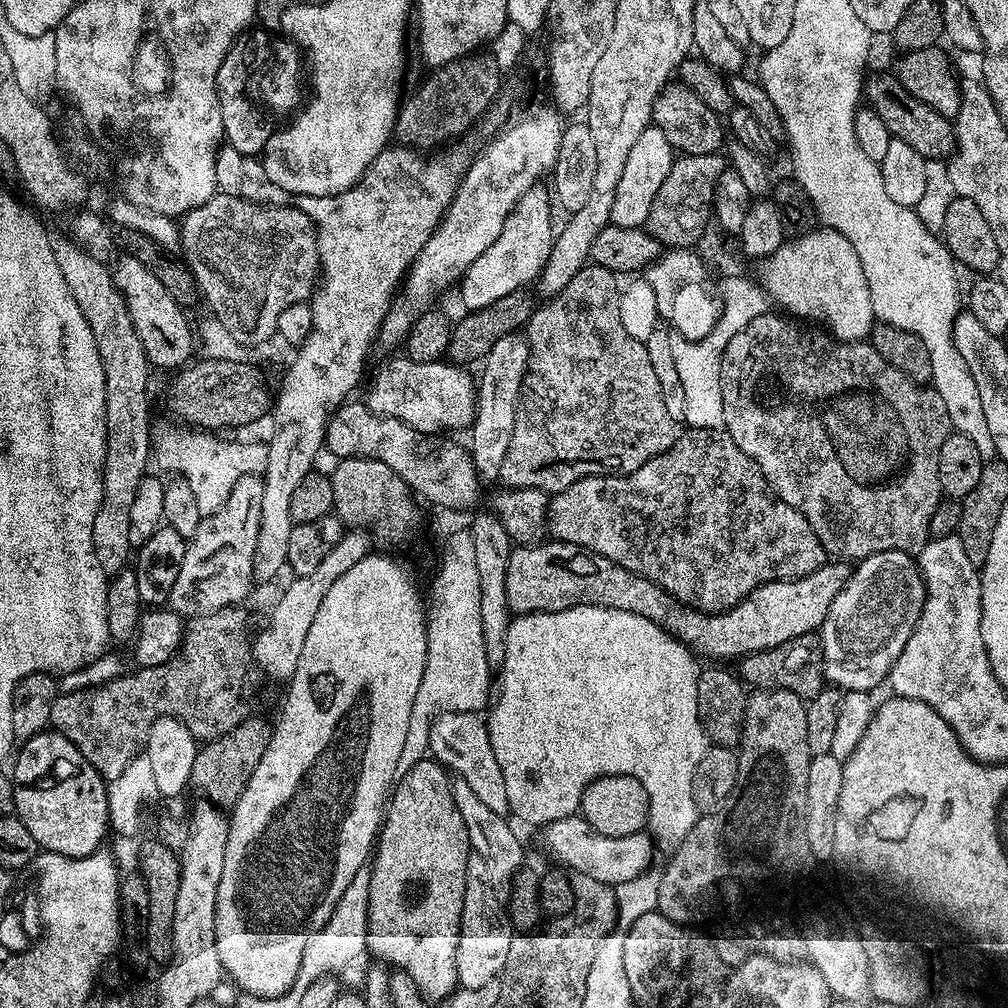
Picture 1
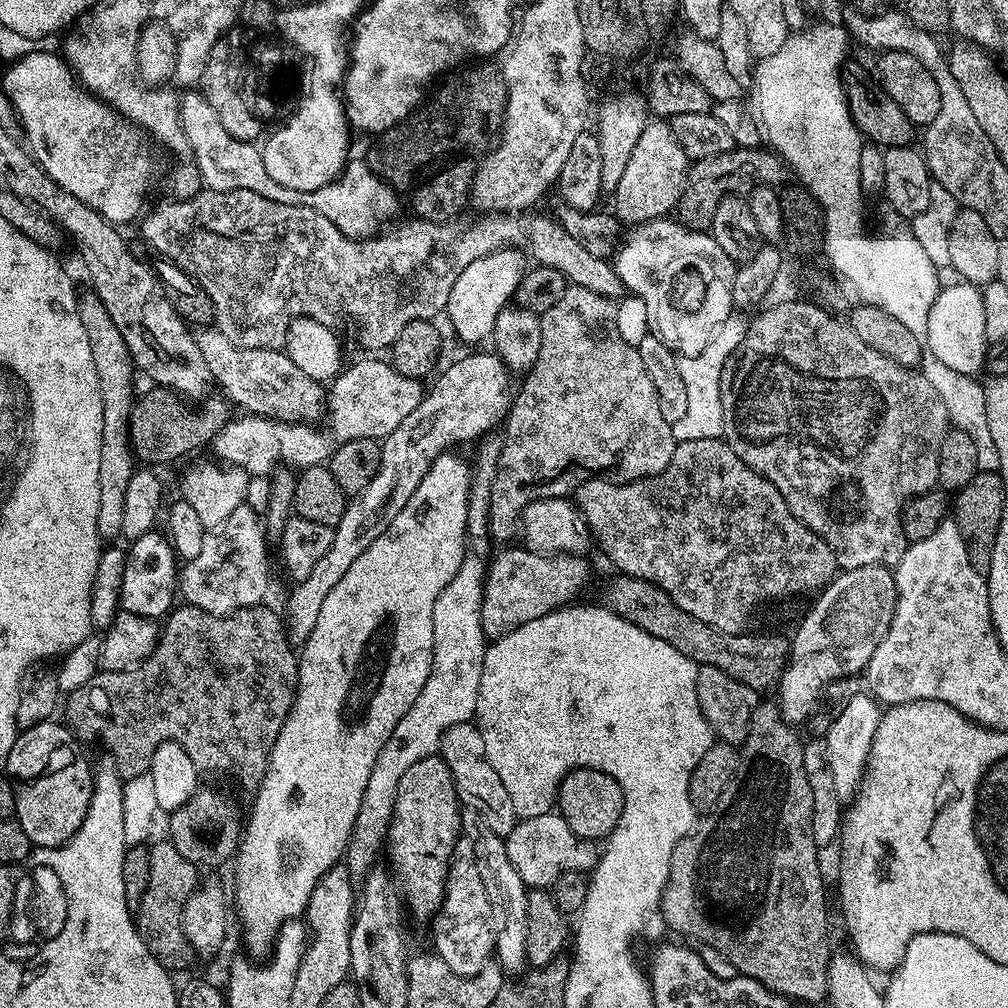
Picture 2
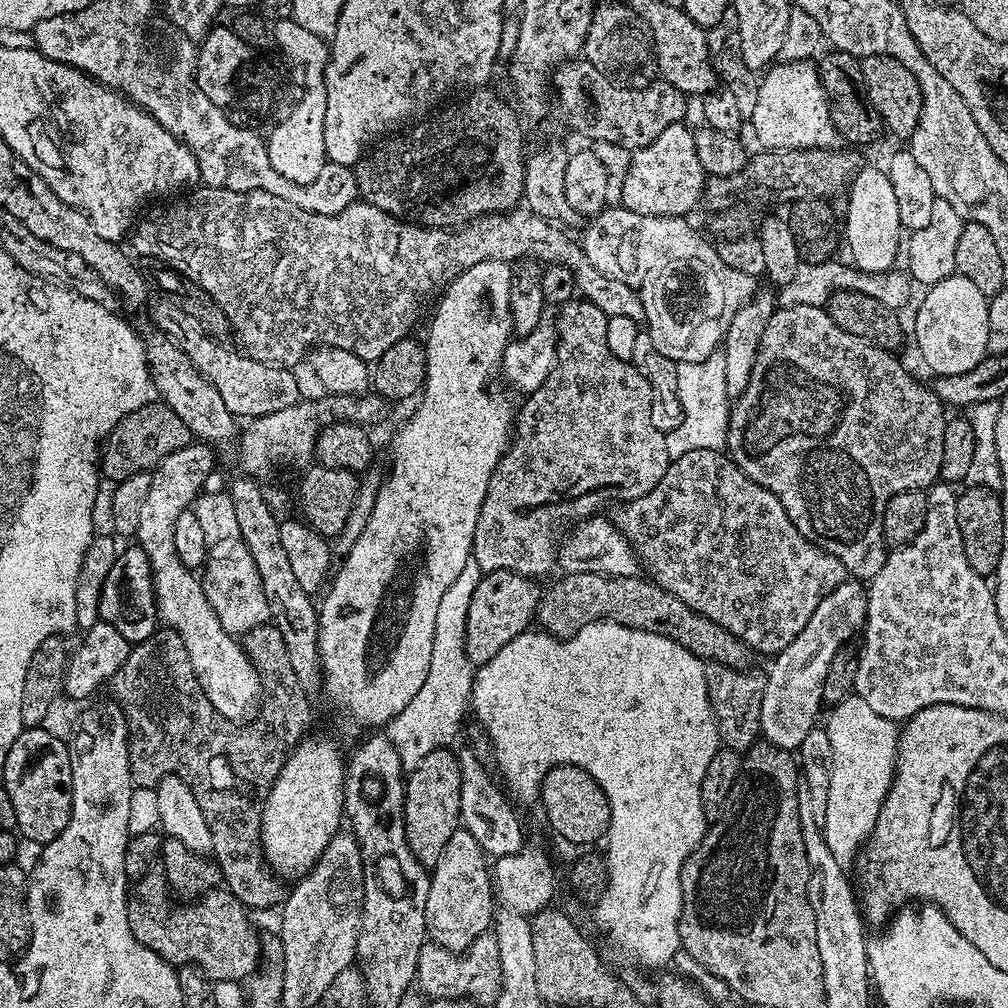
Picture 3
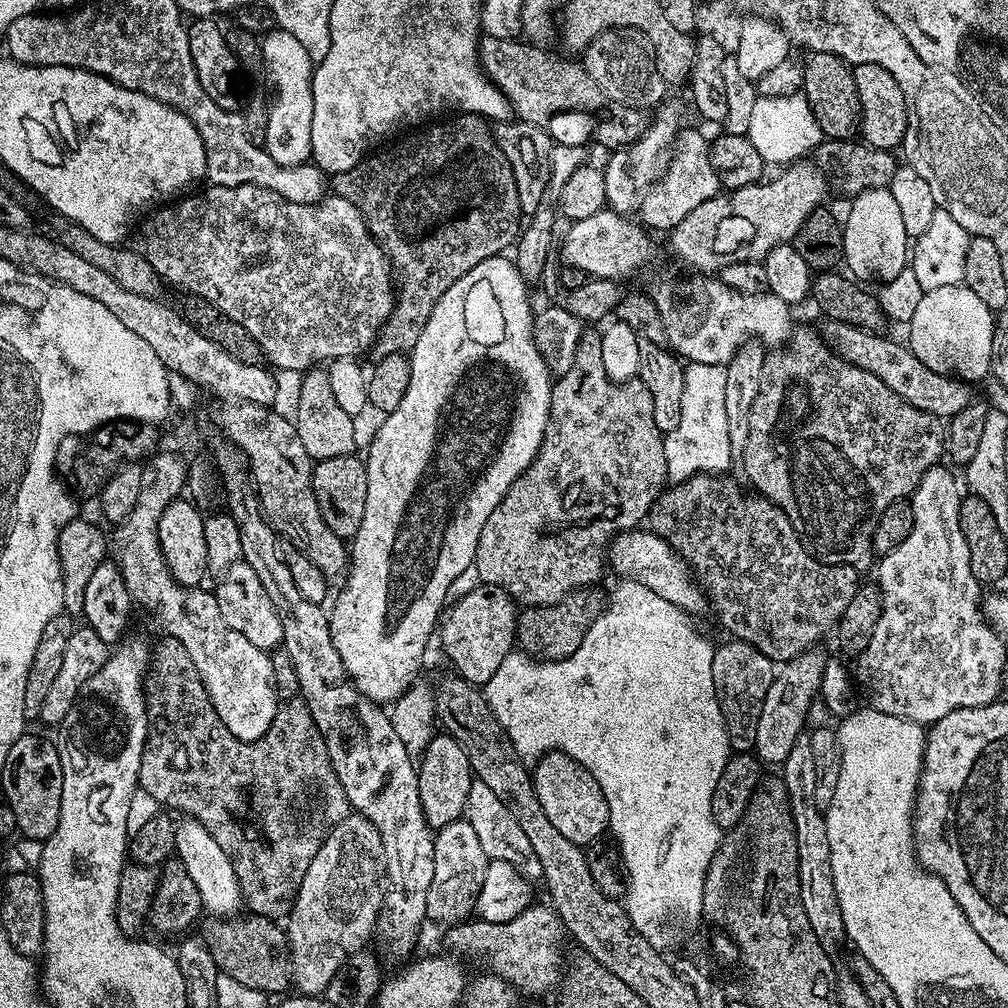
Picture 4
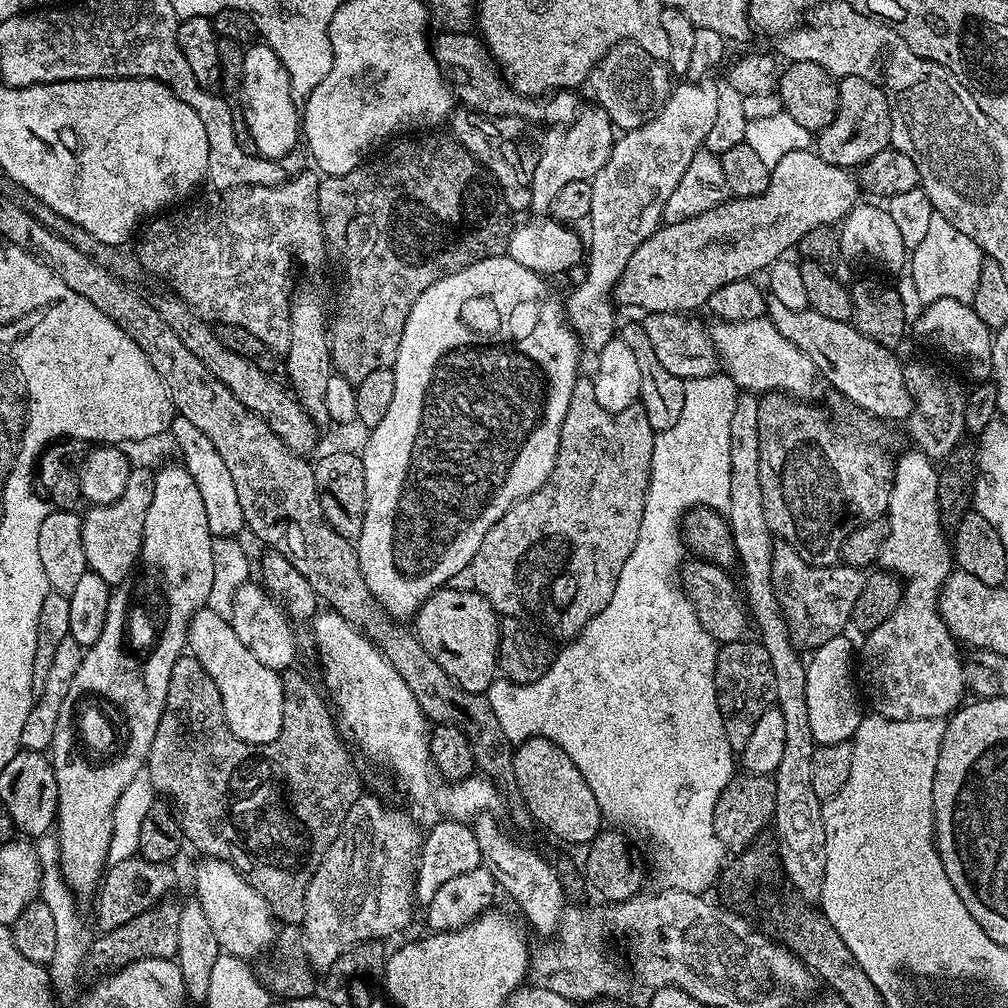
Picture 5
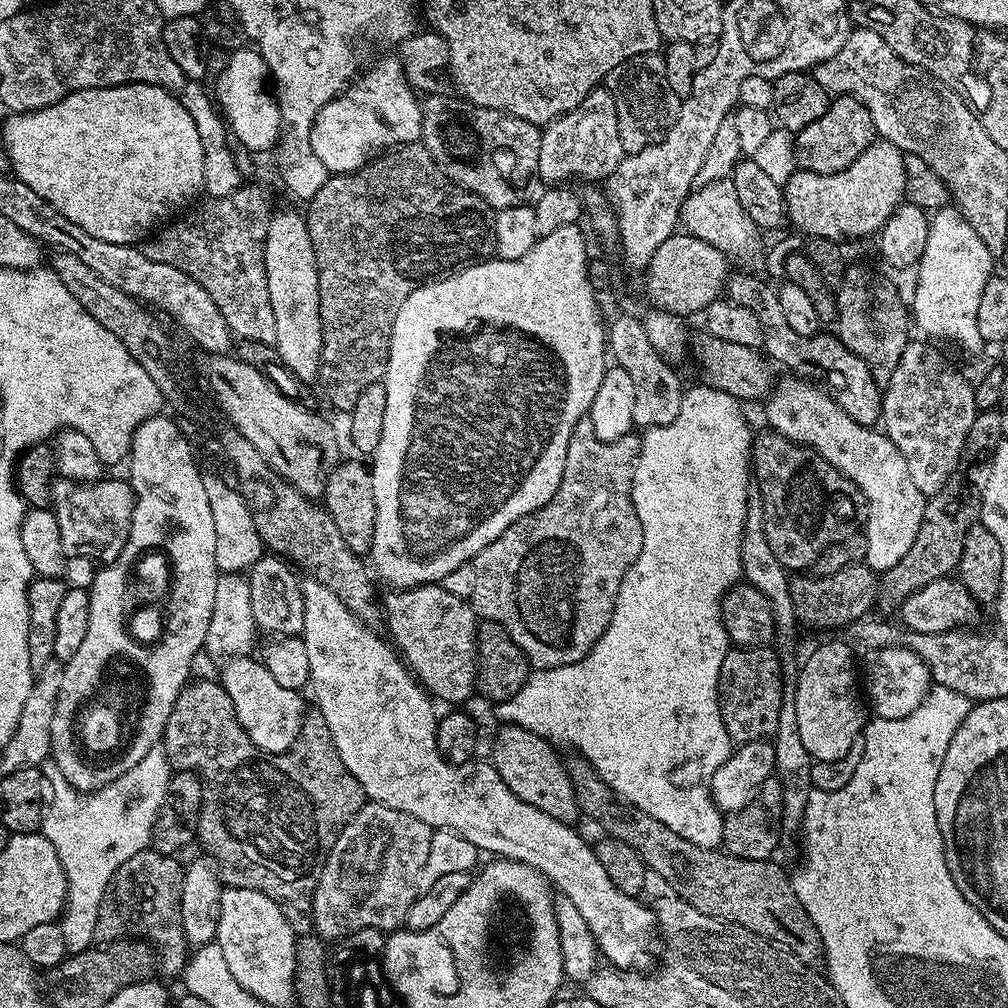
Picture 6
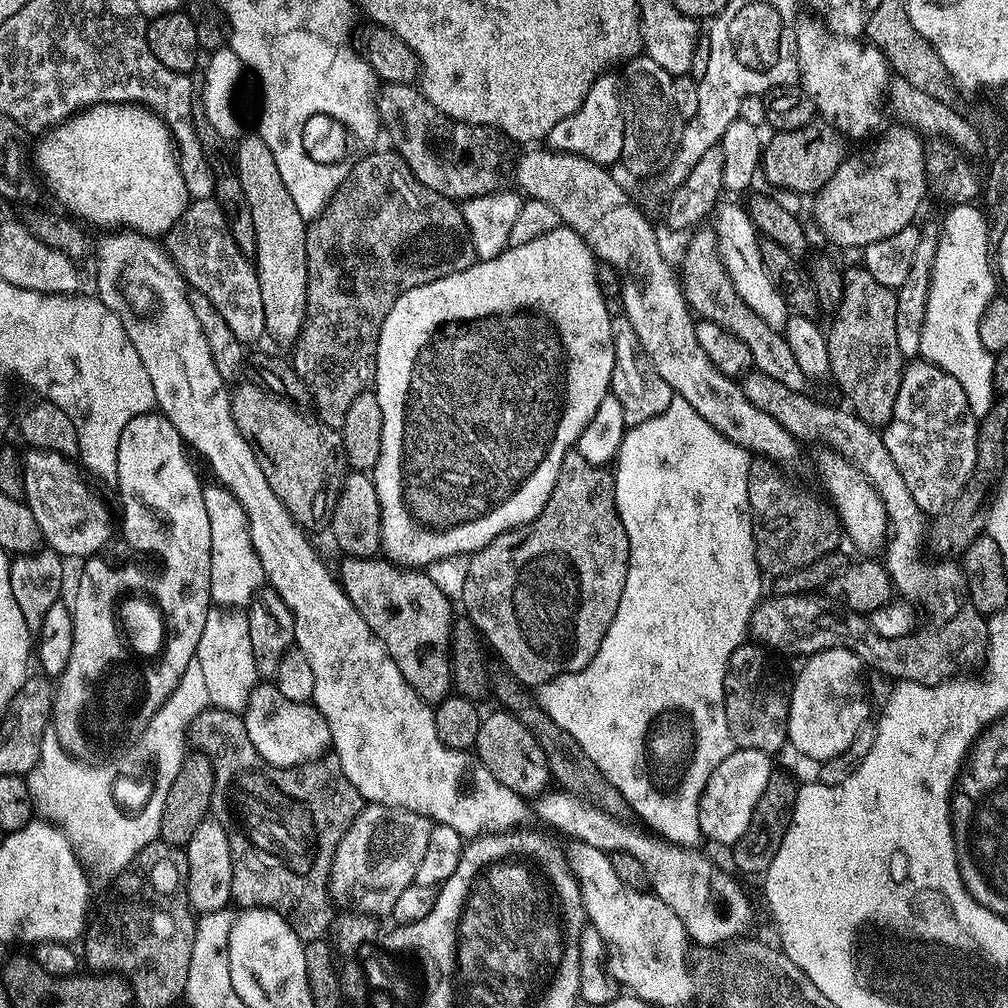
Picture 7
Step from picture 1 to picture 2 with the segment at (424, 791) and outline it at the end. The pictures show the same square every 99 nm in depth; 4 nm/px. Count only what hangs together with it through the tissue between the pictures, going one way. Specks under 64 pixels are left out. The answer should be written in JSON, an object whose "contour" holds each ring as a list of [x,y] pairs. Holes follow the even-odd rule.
{"contour":[[[439,754],[414,762],[414,766],[402,774],[402,782],[398,782],[392,823],[386,829],[386,852],[388,848],[388,860],[392,863],[391,871],[398,881],[403,903],[418,919],[427,921],[435,917],[444,901],[448,860],[461,836],[462,805],[456,795],[450,766],[446,766]]]}

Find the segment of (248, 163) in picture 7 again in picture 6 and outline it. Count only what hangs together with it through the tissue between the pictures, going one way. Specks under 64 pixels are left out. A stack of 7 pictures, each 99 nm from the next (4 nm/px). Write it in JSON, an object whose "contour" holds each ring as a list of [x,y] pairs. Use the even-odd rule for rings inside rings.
{"contour":[[[294,209],[273,211],[268,218],[264,239],[264,269],[266,286],[270,294],[270,310],[274,310],[274,334],[276,353],[295,374],[297,381],[315,381],[322,350],[322,322],[318,298],[318,270],[314,258],[314,246],[310,242],[308,221]]]}

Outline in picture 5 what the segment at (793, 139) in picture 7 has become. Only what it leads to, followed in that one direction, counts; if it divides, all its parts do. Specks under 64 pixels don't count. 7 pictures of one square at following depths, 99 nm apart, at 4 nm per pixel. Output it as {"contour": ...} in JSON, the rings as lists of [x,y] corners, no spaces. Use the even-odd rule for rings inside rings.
{"contour":[[[846,76],[839,81],[840,105],[838,114],[830,126],[818,133],[814,140],[814,151],[836,167],[847,170],[859,169],[874,154],[878,154],[892,142],[892,122],[888,95],[877,81],[858,76]]]}

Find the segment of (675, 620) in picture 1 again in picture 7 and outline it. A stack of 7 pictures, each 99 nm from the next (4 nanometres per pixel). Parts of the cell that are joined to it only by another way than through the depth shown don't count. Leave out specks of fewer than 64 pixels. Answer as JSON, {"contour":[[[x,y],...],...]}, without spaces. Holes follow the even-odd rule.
{"contour":[[[350,556],[341,559],[338,579],[341,588],[350,598],[350,602],[362,614],[366,626],[384,643],[384,649],[394,658],[402,678],[410,682],[412,689],[421,698],[429,702],[444,700],[453,691],[452,683],[452,616],[453,601],[449,600],[434,582],[430,582],[427,571],[413,570],[399,564],[393,564],[387,558],[365,558]]]}

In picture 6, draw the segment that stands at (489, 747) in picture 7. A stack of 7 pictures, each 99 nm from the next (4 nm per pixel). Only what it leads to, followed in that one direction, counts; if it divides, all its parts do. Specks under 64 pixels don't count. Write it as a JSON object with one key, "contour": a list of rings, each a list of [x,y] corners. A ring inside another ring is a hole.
{"contour":[[[504,724],[496,732],[492,740],[492,756],[490,762],[498,770],[502,782],[522,798],[522,802],[530,802],[542,814],[550,814],[563,824],[572,824],[575,816],[581,815],[580,807],[574,794],[574,786],[568,777],[565,761],[560,760],[552,741],[543,740],[538,734],[526,730],[522,726]]]}

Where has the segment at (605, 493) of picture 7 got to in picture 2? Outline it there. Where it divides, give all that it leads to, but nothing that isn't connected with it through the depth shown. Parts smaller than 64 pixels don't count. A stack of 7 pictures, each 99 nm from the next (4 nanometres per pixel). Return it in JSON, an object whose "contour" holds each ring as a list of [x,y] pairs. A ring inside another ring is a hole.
{"contour":[[[577,284],[565,287],[562,298],[558,298],[558,302],[554,302],[554,306],[550,306],[550,310],[539,313],[540,317],[540,329],[542,330],[542,346],[538,350],[538,358],[536,359],[535,366],[532,367],[531,372],[527,373],[523,377],[524,385],[520,388],[520,393],[513,395],[510,400],[510,407],[506,413],[506,419],[503,421],[504,432],[502,431],[502,443],[500,445],[500,457],[498,458],[498,466],[496,467],[496,473],[494,474],[494,482],[492,483],[492,489],[490,490],[490,514],[488,515],[488,530],[493,541],[504,540],[500,542],[508,542],[513,535],[517,535],[520,526],[520,516],[524,512],[524,507],[530,502],[535,500],[541,500],[542,498],[554,498],[555,496],[563,496],[565,498],[571,497],[575,493],[576,489],[586,480],[593,478],[599,478],[601,480],[610,480],[613,484],[629,484],[635,480],[645,480],[651,476],[657,476],[662,474],[662,470],[666,470],[670,466],[670,458],[674,454],[678,441],[672,437],[672,425],[666,422],[666,418],[662,418],[662,410],[658,407],[658,390],[654,390],[654,382],[650,382],[650,374],[646,374],[646,366],[642,366],[642,358],[640,357],[639,347],[622,342],[622,338],[618,334],[618,322],[616,321],[616,304],[611,300],[607,300],[602,294],[594,294],[594,290],[586,290],[582,286]]]}

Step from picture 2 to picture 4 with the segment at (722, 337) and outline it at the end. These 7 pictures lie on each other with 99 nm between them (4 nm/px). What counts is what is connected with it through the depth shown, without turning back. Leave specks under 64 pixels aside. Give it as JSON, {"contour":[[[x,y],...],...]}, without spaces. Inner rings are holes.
{"contour":[[[693,364],[684,369],[682,418],[678,426],[666,433],[664,449],[668,463],[668,480],[689,480],[697,474],[720,474],[734,459],[730,446],[730,422],[726,418],[726,374],[723,364]]]}

